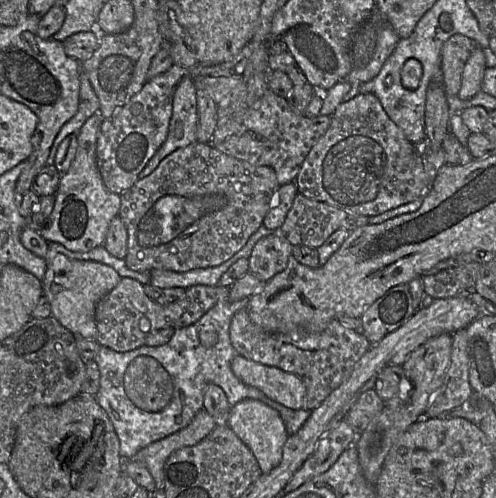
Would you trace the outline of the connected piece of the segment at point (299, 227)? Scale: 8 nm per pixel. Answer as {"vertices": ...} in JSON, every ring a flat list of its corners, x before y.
{"vertices":[[298,193,278,233,293,246,318,248,338,229,353,231,367,224,370,224,367,216,356,216]]}

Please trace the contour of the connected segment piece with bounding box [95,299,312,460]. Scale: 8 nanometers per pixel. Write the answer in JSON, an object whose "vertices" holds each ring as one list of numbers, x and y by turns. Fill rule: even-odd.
{"vertices":[[219,299,197,322,187,327,175,329,171,339,161,346,141,346,127,352,117,352,100,346,95,362,100,373,96,402,104,409,119,439,119,455,124,460,132,459,142,448,152,442,165,438,186,427,195,415,203,409,203,394,207,384,219,386,226,395,230,408,245,399,259,400,279,412,289,435,295,434,305,423,312,410,301,408,293,410,269,399,261,390,239,380,231,369,233,358,238,355,230,340,230,324,233,315,241,309,248,309,248,299,231,302],[212,325,218,333,214,346,205,347,200,342,200,333]]}

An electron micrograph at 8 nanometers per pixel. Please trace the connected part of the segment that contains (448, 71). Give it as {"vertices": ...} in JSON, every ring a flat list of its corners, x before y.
{"vertices":[[454,34,444,43,441,71,446,95,457,96,465,63,477,46,476,41,462,34]]}

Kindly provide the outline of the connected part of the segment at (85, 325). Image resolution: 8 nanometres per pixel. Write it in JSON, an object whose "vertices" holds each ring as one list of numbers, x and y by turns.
{"vertices":[[25,227,20,239,25,248,46,261,46,273,41,283,43,294,50,302,52,316,67,328,75,338,81,336,96,339,96,304,118,285,122,277,107,264,93,260,70,259,64,254,50,249,48,241,34,227]]}

